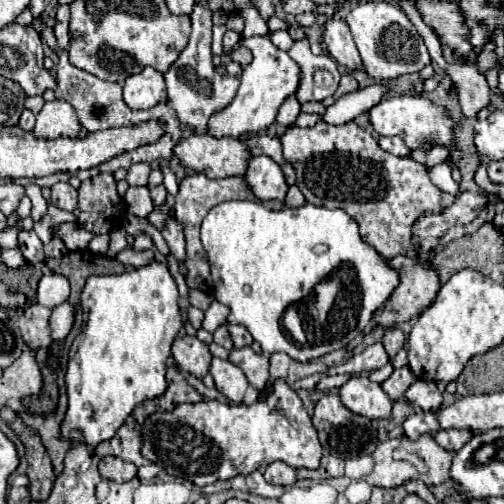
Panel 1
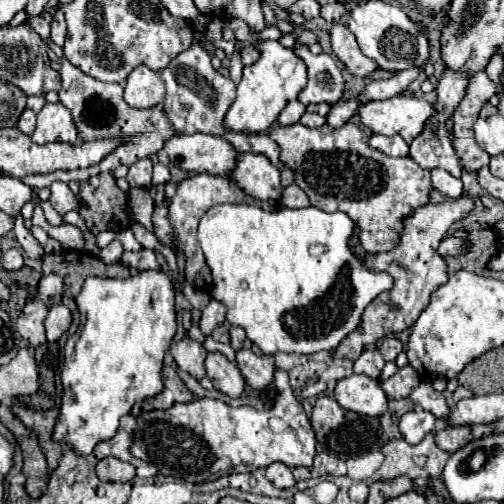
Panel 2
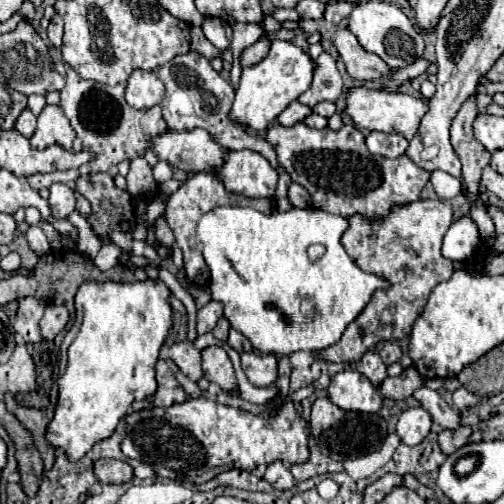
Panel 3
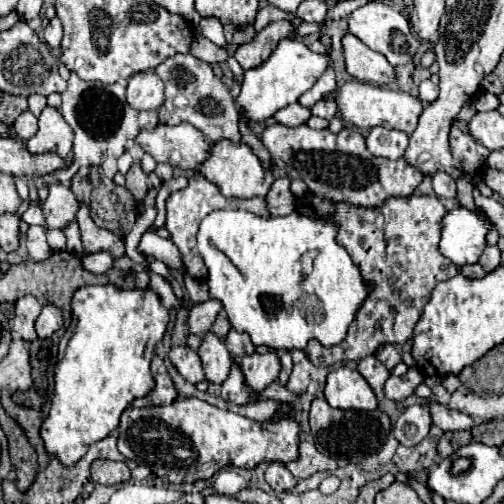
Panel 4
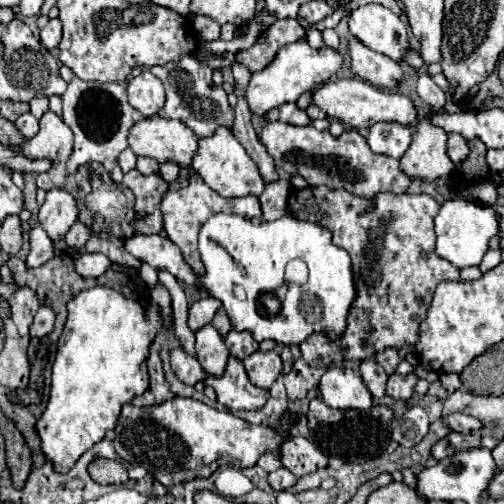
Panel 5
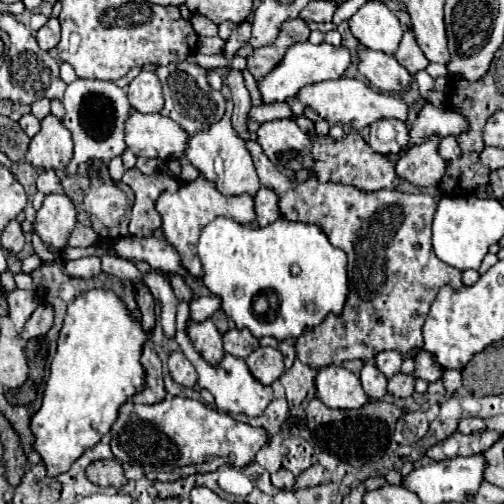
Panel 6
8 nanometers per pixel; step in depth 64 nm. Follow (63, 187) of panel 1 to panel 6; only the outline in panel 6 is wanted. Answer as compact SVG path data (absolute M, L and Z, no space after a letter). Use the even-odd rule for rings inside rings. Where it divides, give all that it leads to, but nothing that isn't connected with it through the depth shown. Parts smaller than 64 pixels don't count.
M48 194L36 214L36 234L54 248L66 248L68 236L76 224L76 208L66 194Z

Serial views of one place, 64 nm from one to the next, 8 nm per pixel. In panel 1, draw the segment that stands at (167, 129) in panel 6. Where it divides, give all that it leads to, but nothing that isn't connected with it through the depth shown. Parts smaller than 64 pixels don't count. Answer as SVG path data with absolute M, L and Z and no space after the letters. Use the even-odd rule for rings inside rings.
M204 134L188 136L180 140L180 144L174 148L174 156L194 172L202 172L208 178L228 178L228 176L242 176L248 168L248 160L252 154L248 152L248 144L244 144L242 138L212 138Z

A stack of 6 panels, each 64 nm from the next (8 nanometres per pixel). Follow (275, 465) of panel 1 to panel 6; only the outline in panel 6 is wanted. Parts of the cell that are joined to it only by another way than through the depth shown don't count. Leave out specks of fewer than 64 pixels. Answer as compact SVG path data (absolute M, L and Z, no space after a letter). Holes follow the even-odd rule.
M280 468L280 470L274 472L270 478L272 478L272 484L274 484L276 488L280 488L280 490L290 490L290 488L294 486L294 482L296 482L294 474L288 472L286 468Z

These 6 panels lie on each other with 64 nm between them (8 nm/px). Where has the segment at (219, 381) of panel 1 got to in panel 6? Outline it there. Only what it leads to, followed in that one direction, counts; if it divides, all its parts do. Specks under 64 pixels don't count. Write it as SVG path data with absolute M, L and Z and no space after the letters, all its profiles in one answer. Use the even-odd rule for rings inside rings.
M206 320L206 322L200 322L200 324L194 324L194 322L188 322L188 334L194 342L194 348L196 352L212 366L220 364L220 360L224 358L224 346L222 346L222 336L220 332L216 330L216 326L212 324L212 320Z

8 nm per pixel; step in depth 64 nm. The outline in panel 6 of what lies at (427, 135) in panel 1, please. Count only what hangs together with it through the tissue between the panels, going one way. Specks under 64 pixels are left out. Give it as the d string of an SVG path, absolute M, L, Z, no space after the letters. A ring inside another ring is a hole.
M336 78L336 80L304 86L298 92L298 98L304 102L304 106L316 110L330 124L348 124L354 130L366 128L374 124L376 120L384 120L384 118L398 118L406 122L408 112L410 112L410 106L400 96L378 92L358 78Z

